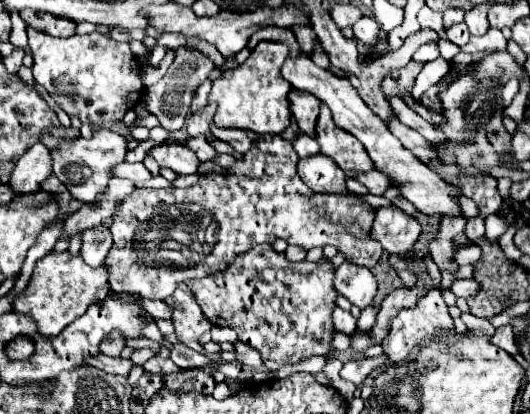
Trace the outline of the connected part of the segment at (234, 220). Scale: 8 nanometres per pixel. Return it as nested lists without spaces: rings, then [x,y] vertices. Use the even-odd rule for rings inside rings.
[[[260,135],[254,147],[242,159],[238,159],[228,175],[206,173],[200,183],[186,189],[172,187],[132,191],[132,195],[124,199],[112,217],[114,223],[110,231],[114,243],[104,261],[110,271],[108,275],[112,291],[132,291],[136,295],[144,295],[144,299],[164,301],[178,289],[178,283],[226,271],[232,259],[238,255],[260,243],[274,243],[276,239],[284,239],[290,245],[300,245],[304,249],[334,245],[348,257],[348,261],[362,267],[374,267],[384,251],[380,243],[370,237],[374,221],[370,205],[362,203],[356,195],[314,193],[298,177],[296,163],[298,155],[292,143],[280,135]],[[168,205],[176,205],[176,215],[168,215]]]

